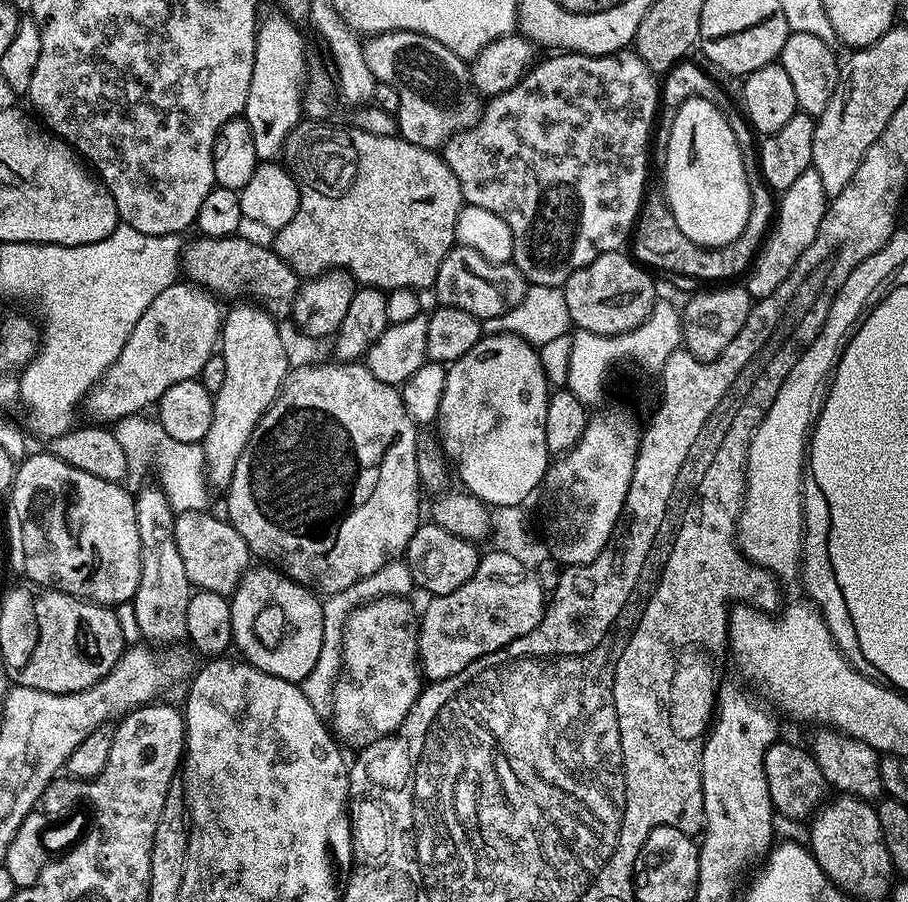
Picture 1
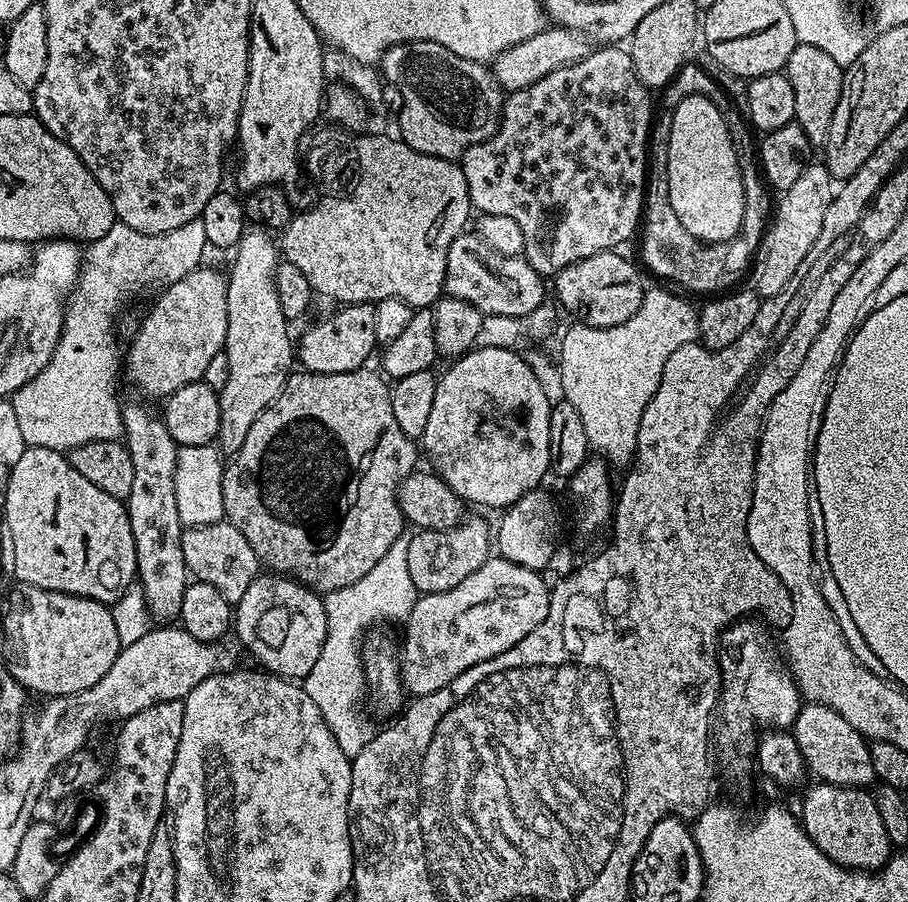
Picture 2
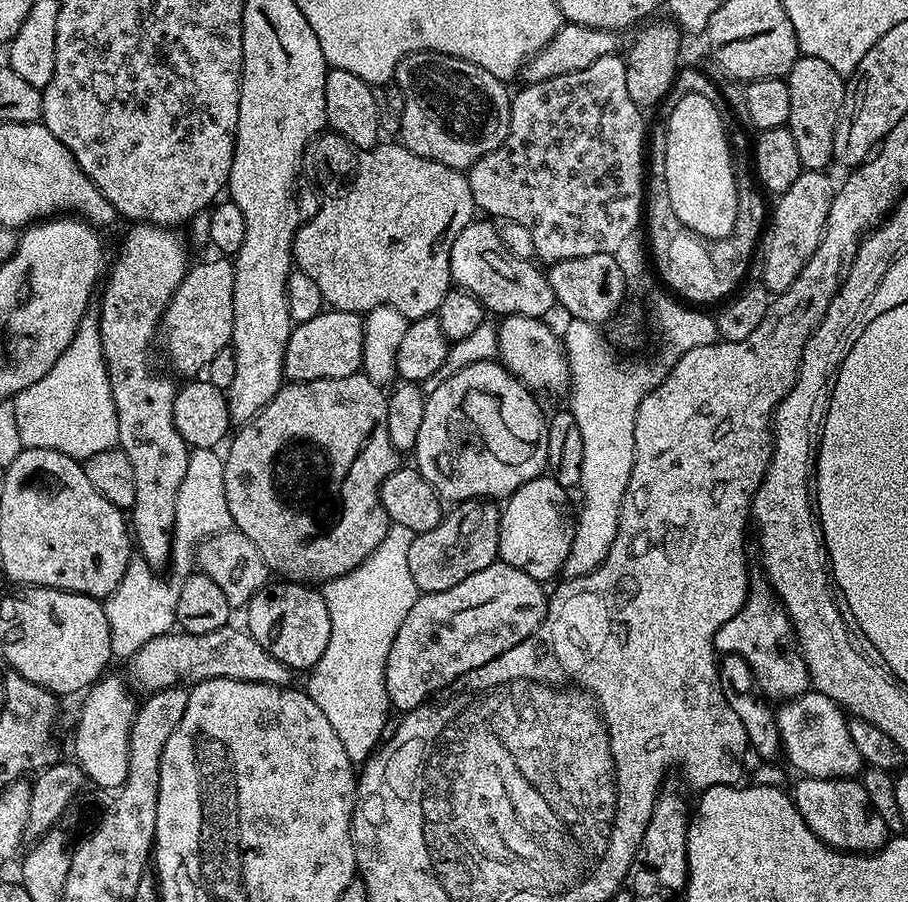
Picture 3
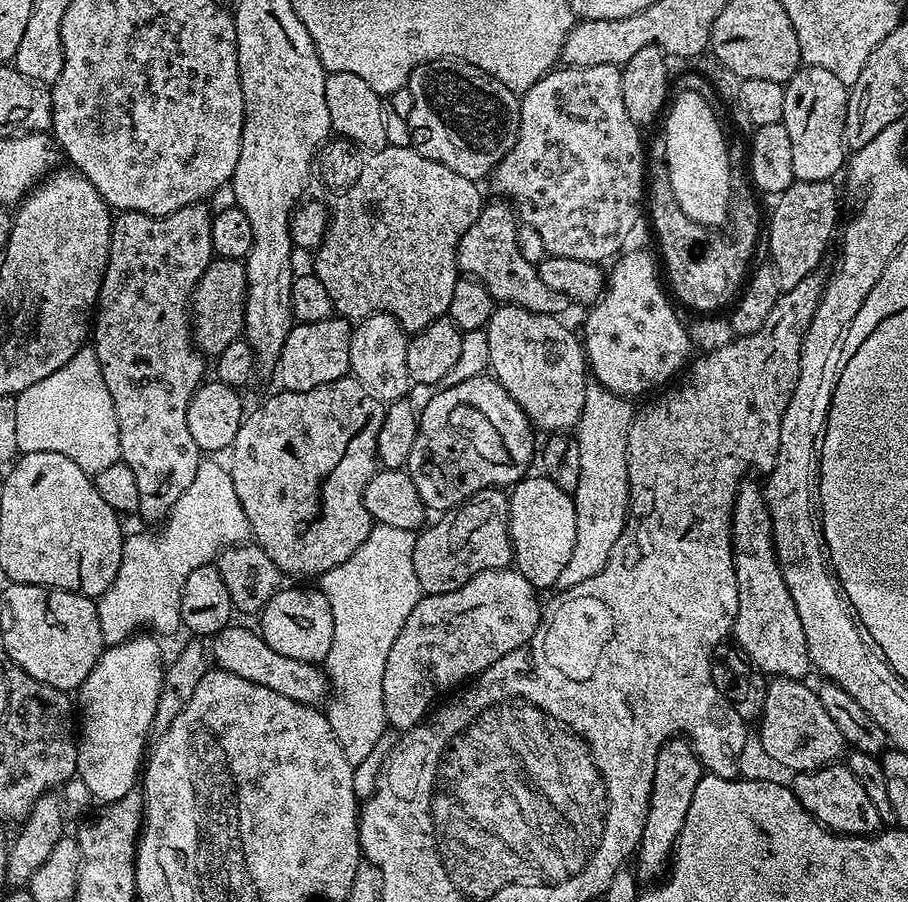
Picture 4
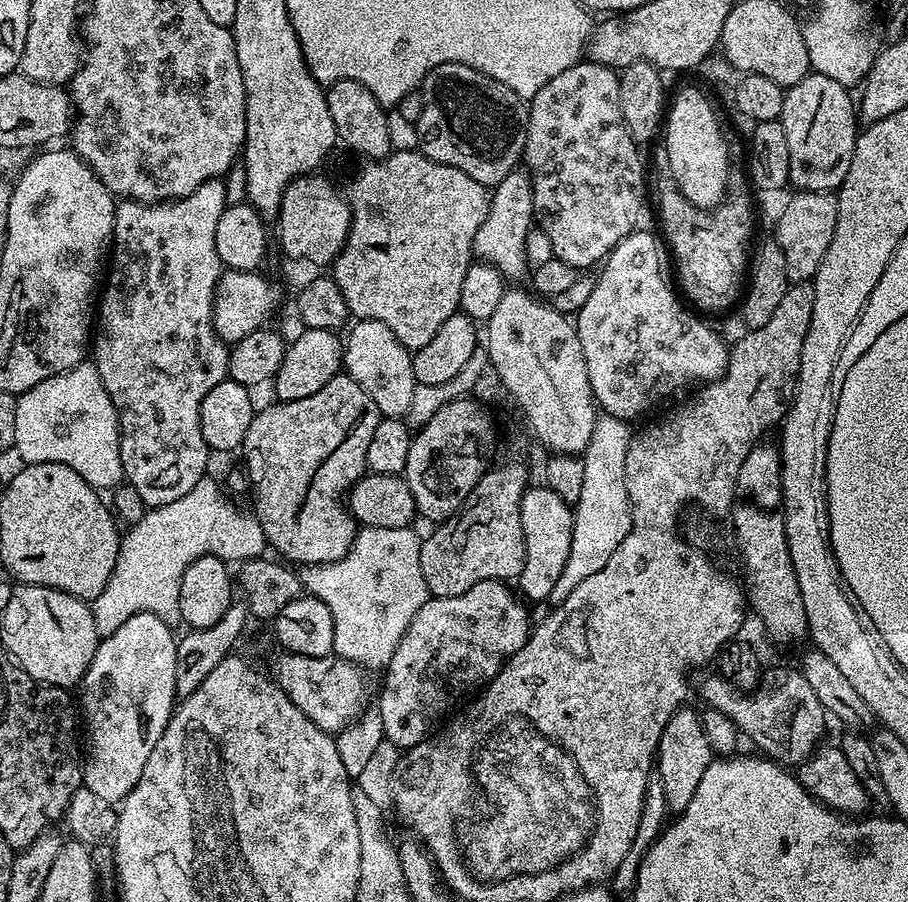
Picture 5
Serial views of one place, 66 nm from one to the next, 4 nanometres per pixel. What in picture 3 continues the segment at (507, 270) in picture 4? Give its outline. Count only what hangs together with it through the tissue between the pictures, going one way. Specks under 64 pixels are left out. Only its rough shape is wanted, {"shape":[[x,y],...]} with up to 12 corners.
{"shape":[[491,221],[454,240],[455,287],[497,317],[547,317],[554,290]]}

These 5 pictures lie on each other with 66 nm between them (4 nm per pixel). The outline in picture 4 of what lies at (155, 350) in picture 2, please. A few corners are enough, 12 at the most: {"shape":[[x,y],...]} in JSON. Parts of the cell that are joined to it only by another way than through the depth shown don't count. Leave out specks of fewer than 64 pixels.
{"shape":[[213,259],[192,291],[192,339],[215,358],[241,339],[248,279]]}

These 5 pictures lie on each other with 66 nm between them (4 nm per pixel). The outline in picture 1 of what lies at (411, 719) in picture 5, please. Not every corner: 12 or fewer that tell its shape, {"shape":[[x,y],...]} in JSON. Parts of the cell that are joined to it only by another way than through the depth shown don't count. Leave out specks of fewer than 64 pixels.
{"shape":[[488,552],[419,613],[418,663],[445,680],[542,622],[535,571]]}

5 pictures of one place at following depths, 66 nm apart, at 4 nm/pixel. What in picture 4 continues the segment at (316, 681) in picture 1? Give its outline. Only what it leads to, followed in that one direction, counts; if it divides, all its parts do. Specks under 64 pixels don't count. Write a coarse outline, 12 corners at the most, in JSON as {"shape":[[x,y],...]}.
{"shape":[[373,525],[318,577],[326,715],[354,766],[389,725],[386,658],[422,595],[415,533]]}

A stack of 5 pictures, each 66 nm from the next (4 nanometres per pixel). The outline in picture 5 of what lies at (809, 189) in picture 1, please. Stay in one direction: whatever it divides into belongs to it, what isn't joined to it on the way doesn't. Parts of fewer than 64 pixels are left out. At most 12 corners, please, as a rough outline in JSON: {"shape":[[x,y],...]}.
{"shape":[[802,192],[776,220],[789,281],[813,279],[834,238],[838,202]]}

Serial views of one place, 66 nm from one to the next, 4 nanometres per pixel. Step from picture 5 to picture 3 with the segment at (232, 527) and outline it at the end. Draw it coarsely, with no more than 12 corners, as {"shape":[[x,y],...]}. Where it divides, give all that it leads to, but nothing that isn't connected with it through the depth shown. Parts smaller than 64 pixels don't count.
{"shape":[[192,448],[169,580],[139,558],[103,601],[113,657],[177,627],[196,550],[233,527],[224,456]]}

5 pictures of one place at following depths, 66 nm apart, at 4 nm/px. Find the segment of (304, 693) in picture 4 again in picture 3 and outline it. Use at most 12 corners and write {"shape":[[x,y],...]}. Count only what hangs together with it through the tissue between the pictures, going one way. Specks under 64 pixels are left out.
{"shape":[[243,627],[150,638],[127,661],[137,693],[230,678],[287,685],[293,669]]}

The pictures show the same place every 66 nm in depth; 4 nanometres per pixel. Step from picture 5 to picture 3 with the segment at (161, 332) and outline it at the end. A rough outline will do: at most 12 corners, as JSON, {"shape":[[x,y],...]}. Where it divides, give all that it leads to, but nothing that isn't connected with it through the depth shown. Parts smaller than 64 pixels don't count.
{"shape":[[133,223],[100,300],[139,559],[172,558],[190,445],[152,361],[187,239]]}

